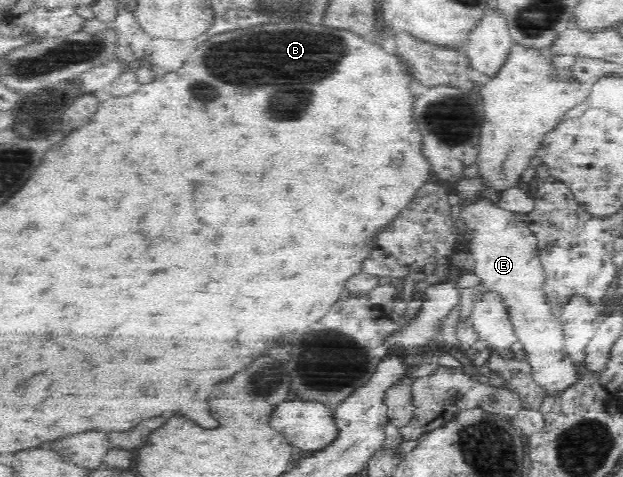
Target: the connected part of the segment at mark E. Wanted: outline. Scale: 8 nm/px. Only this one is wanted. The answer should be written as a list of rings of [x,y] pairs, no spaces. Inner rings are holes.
[[[468,203],[463,205],[461,213],[460,224],[471,236],[468,247],[474,255],[474,273],[482,279],[482,285],[486,289],[504,295],[504,301],[510,307],[514,331],[524,345],[527,362],[531,365],[534,381],[544,386],[547,392],[561,392],[572,385],[581,373],[576,363],[564,353],[560,325],[550,315],[550,305],[544,303],[544,295],[540,291],[544,273],[536,251],[536,237],[532,235],[521,215],[504,211],[494,203]]]

